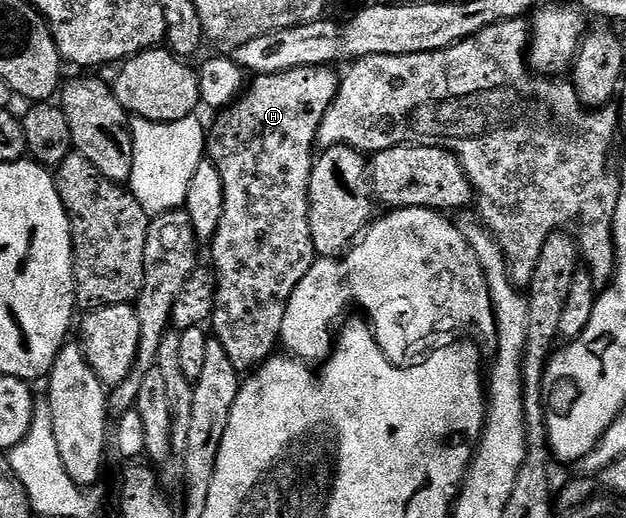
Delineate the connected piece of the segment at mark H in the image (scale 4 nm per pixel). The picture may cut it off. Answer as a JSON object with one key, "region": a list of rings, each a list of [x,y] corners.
{"region":[[[328,65],[256,75],[231,106],[216,114],[215,124],[210,124],[205,135],[206,158],[217,165],[225,181],[225,213],[221,213],[221,225],[209,240],[215,273],[215,308],[209,327],[214,342],[225,349],[233,369],[241,373],[254,372],[276,354],[289,297],[317,258],[309,229],[309,181],[317,158],[321,121],[339,92],[341,75],[335,70]]]}

